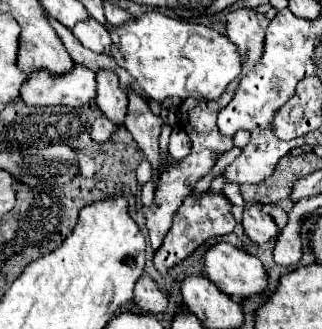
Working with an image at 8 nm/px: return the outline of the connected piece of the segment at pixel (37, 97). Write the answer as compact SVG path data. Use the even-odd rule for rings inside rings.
M76 65L66 77L32 73L20 87L20 99L26 105L82 107L90 99L96 99L96 73L80 65Z

